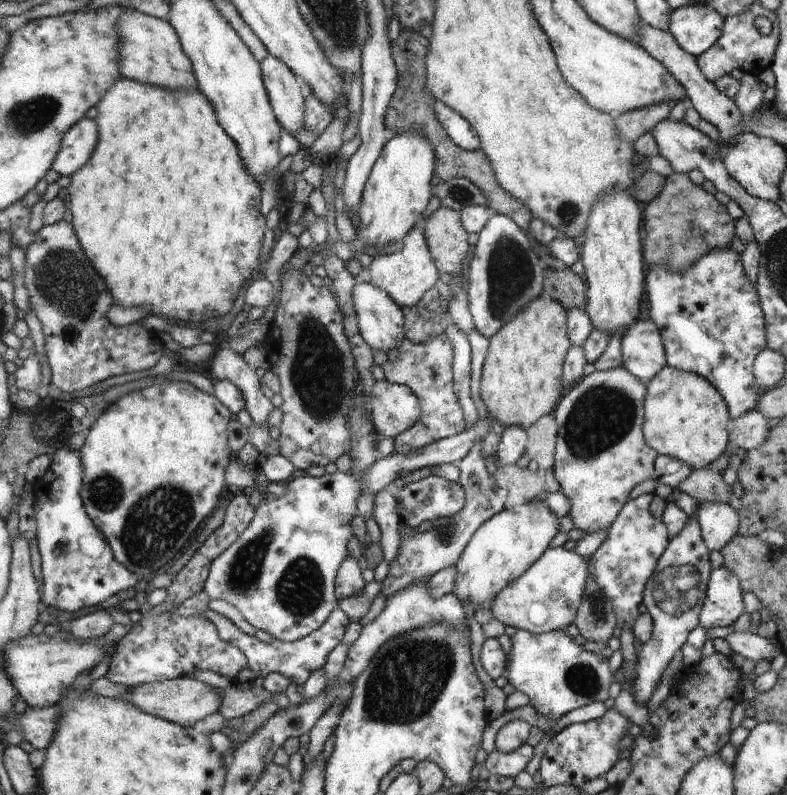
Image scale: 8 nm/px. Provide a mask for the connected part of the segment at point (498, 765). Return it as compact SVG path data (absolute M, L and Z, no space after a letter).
M524 744L516 751L504 753L495 749L486 758L486 768L490 775L516 777L523 772L533 757L533 748Z

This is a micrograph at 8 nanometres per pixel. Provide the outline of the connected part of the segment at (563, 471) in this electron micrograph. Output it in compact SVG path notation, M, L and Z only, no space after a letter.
M622 366L615 367L608 371L596 370L589 376L584 376L574 384L565 394L563 400L560 400L559 407L557 407L556 411L553 413L553 418L555 419L557 427L557 438L553 455L555 462L553 463L552 469L554 477L558 483L560 483L561 491L569 497L572 504L569 516L574 522L574 528L584 532L582 534L590 535L597 530L610 527L612 523L615 523L616 516L619 516L625 505L627 505L628 498L630 498L630 490L637 484L640 484L640 482L653 478L652 470L655 470L655 468L652 468L652 464L654 464L654 458L658 458L660 455L656 453L655 449L648 446L646 438L643 437L643 420L646 418L646 395L646 384L640 381L638 377L632 376L632 374L627 372Z

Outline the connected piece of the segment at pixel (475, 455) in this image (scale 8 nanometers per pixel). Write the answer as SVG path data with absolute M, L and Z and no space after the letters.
M481 442L460 462L459 468L460 478L456 483L462 488L465 497L462 510L450 520L434 521L432 531L430 528L422 528L418 533L412 531L408 539L402 540L398 553L388 568L388 576L382 581L381 590L387 598L415 583L426 583L440 570L456 565L478 529L506 508L507 490L500 488L494 474L488 472L487 464L481 456Z

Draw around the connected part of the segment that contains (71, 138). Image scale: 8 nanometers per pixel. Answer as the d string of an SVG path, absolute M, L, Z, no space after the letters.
M86 117L80 120L64 138L63 148L53 167L54 171L61 176L72 177L94 156L98 140L100 134L96 120Z

